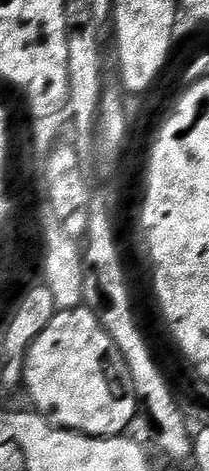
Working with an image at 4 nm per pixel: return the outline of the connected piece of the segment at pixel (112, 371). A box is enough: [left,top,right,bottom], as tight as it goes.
[22,305,140,439]

